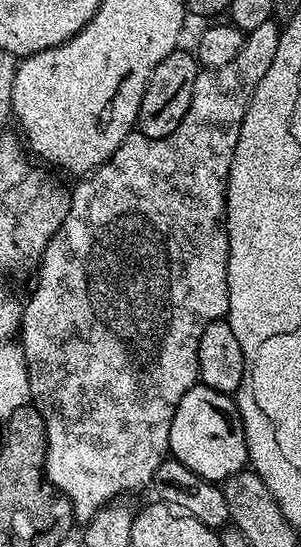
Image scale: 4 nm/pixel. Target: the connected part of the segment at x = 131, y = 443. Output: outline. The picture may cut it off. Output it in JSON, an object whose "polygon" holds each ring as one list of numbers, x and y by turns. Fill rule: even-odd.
{"polygon":[[276,19,255,26,247,33,243,46,231,62,218,68,198,71,195,90,191,94,191,106,183,114,183,122,167,138,147,138,140,130,130,132,115,150,111,159,100,164,94,172,82,175,77,185,72,185,69,197,69,213,63,218,63,226,47,242,41,263,36,269,37,285,29,300,24,301,25,313,21,315,19,343,25,352,27,374,33,407,39,409,47,426,47,454,45,455,45,477,71,502,73,515,78,521,87,522,105,504,112,504,118,498,125,498,128,492,137,492,141,487,152,485,155,470,161,461,170,455,169,435,171,418,175,418,175,406,179,398,187,394,199,380,199,338,212,320,225,320,229,311,227,290,227,262,229,261,229,232,225,228,225,190,229,182,229,171,239,142,239,130,249,109,255,86,263,82,263,74,279,50,281,28]]}

